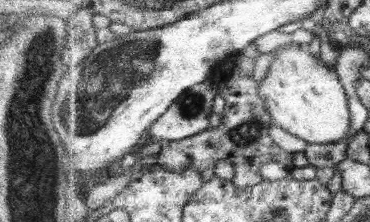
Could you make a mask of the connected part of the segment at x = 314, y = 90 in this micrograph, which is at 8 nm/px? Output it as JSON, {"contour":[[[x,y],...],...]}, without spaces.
{"contour":[[[288,44],[279,48],[267,78],[261,81],[261,94],[266,98],[275,124],[309,144],[333,144],[348,140],[353,130],[353,117],[346,86],[334,68],[327,67],[311,53],[309,45]]]}

